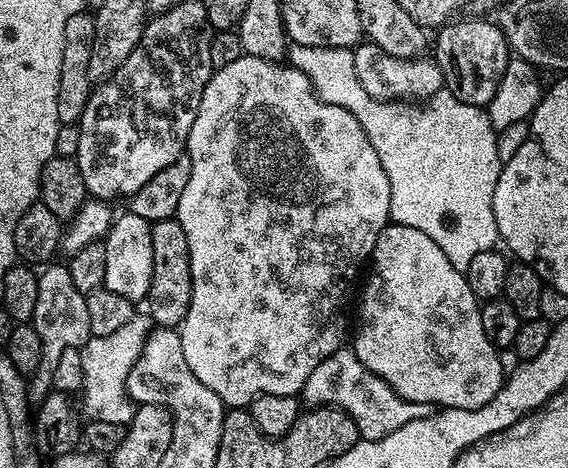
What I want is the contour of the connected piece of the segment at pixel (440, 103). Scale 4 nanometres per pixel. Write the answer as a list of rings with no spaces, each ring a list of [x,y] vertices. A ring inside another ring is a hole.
[[[300,46],[300,57],[296,57],[296,61],[300,61],[300,70],[312,81],[316,96],[326,103],[350,111],[350,115],[358,119],[362,131],[366,131],[390,179],[390,217],[395,224],[414,227],[430,235],[430,239],[442,247],[450,263],[454,263],[454,267],[461,271],[467,270],[474,255],[497,244],[498,218],[494,215],[492,204],[498,191],[496,184],[502,172],[502,164],[498,157],[498,130],[492,125],[487,108],[462,103],[462,99],[458,99],[451,91],[431,94],[432,105],[405,103],[400,99],[381,101],[378,97],[372,97],[366,87],[362,87],[358,71],[354,71],[354,52],[351,48]]]

